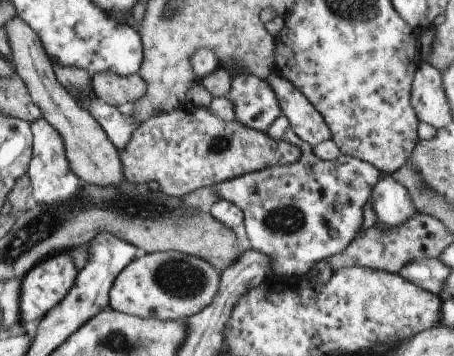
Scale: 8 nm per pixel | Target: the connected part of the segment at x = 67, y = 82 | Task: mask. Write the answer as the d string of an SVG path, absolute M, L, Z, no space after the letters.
M52 63L58 82L73 96L73 99L84 109L85 103L95 96L91 85L92 76L87 70L76 67L61 67Z

